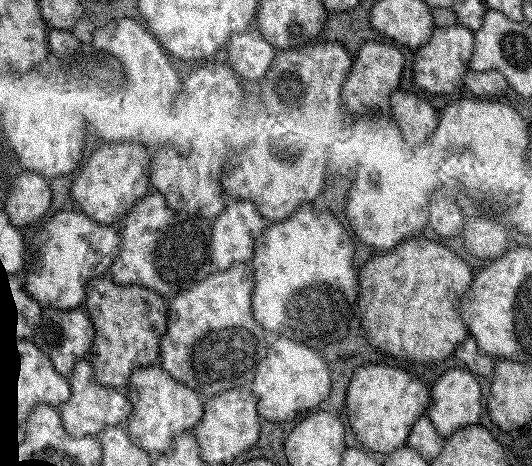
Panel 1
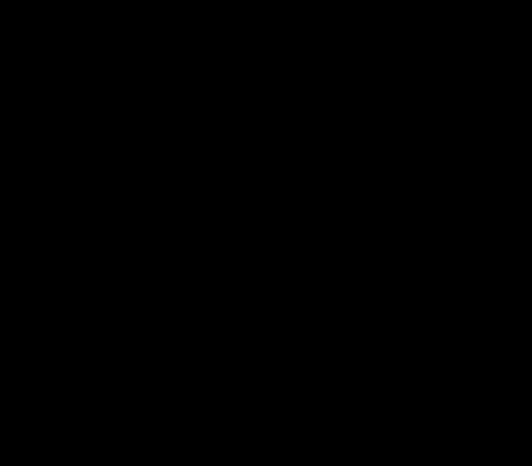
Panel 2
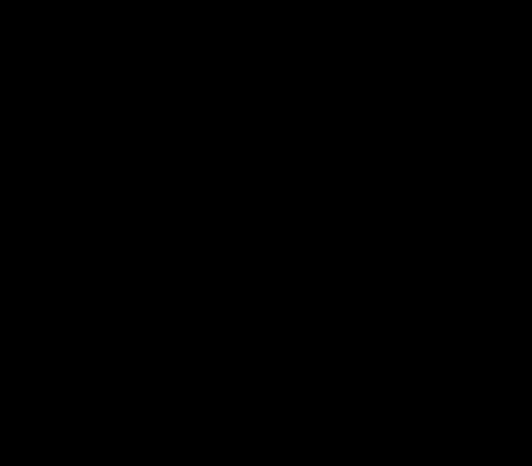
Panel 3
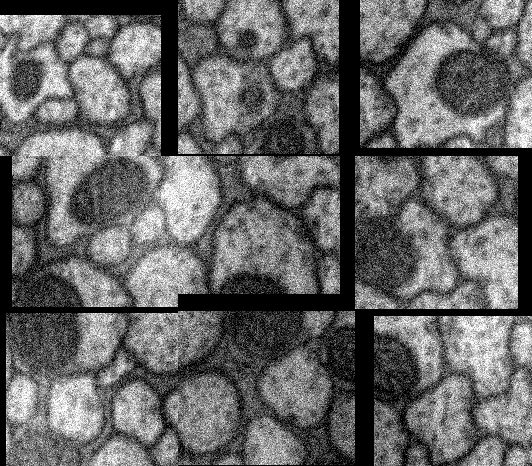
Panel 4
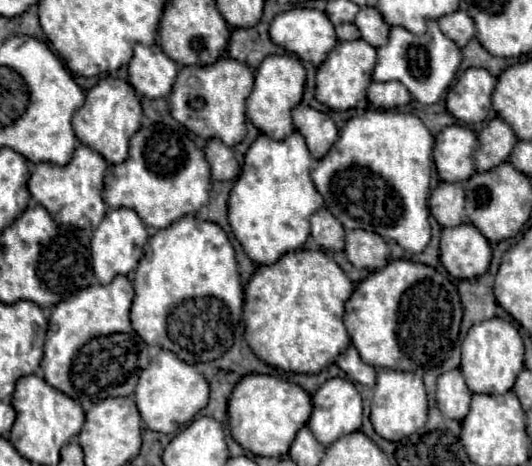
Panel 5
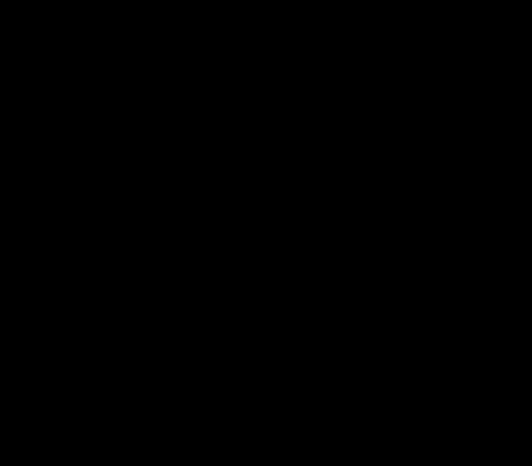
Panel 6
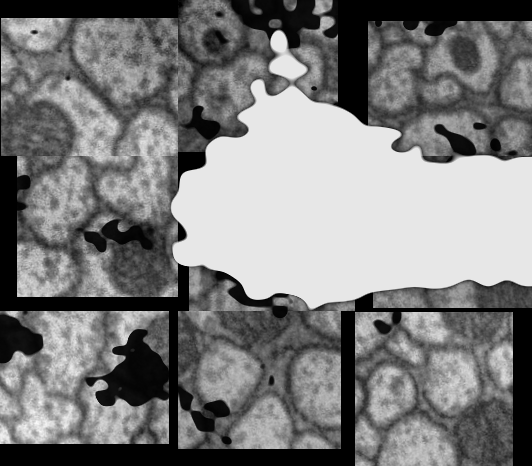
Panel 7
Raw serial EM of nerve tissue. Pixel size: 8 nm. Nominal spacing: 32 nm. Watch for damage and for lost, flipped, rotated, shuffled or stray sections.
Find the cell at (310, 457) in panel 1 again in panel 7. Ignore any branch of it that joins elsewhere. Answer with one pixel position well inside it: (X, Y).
(261, 438)

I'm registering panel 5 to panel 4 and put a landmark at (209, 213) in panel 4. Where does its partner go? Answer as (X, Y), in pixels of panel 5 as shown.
(240, 232)

